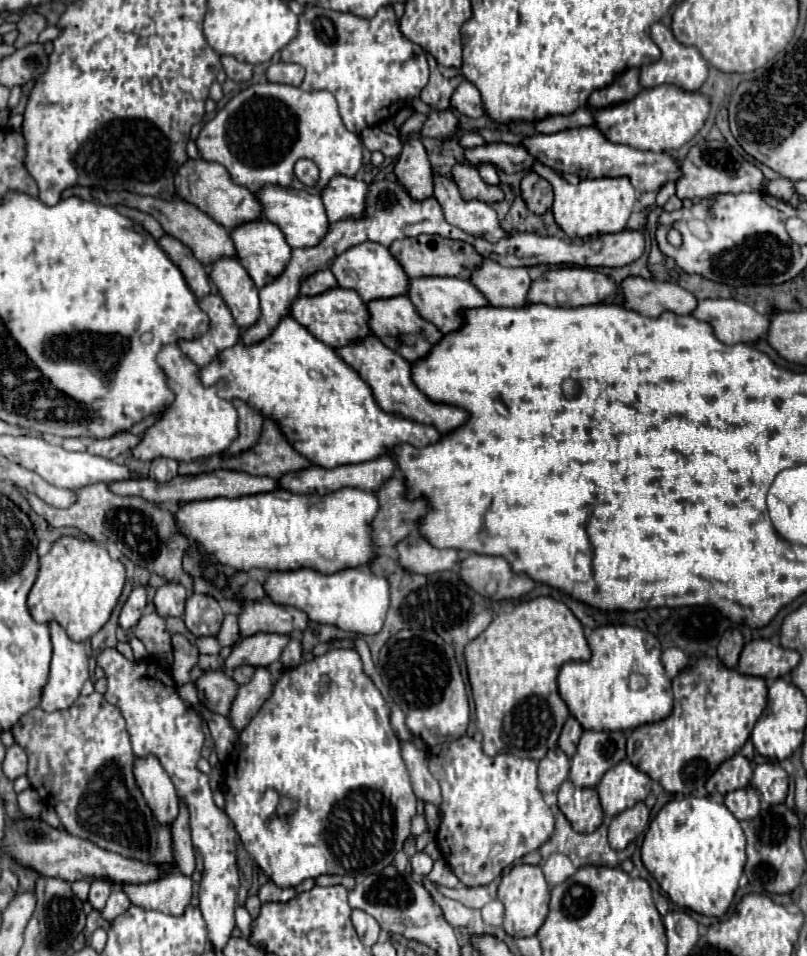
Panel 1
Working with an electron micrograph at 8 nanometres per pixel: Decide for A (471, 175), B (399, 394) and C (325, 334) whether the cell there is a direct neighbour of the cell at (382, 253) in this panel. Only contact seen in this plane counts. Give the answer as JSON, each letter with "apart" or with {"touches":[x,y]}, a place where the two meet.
{"A":"apart","B":"apart","C":{"touches":[356,291]}}

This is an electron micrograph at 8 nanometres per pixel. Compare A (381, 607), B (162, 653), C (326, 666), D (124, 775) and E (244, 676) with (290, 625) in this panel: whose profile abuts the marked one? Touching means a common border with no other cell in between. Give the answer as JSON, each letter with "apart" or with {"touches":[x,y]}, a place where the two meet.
{"A":{"touches":[292,606]},"B":"apart","C":"apart","D":"apart","E":"apart"}

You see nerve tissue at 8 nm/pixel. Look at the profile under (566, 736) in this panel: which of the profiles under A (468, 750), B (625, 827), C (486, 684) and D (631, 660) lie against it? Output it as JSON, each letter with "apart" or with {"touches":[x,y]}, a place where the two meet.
{"A":"apart","B":"apart","C":{"touches":[561,730]},"D":{"touches":[578,722]}}

